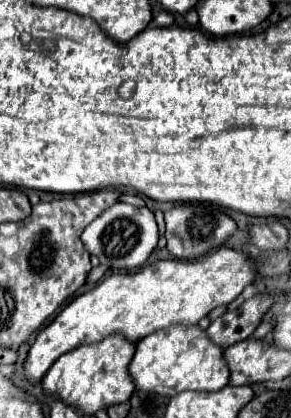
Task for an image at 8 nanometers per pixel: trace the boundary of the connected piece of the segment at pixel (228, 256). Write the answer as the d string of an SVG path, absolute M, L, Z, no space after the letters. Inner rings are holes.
M221 247L197 261L169 259L145 265L135 273L115 273L95 289L75 297L51 321L51 325L37 335L23 363L25 379L29 383L39 383L63 353L79 345L99 343L113 333L137 343L159 329L167 329L169 325L197 325L211 309L227 305L241 295L245 285L253 283L253 277L255 271L251 261L229 247Z

